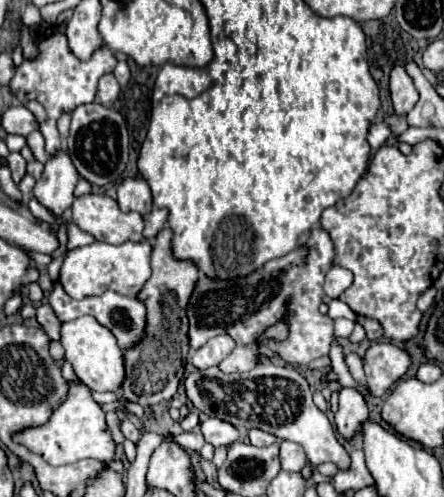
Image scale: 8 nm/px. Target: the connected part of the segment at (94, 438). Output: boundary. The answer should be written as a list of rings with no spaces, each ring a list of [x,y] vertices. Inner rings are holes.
[[[68,382],[68,396],[66,400],[52,412],[52,418],[44,426],[34,426],[28,430],[20,430],[16,434],[16,442],[28,446],[34,454],[48,460],[52,466],[72,464],[82,458],[94,458],[104,464],[114,460],[114,440],[106,428],[104,410],[92,398],[92,392],[82,382]]]

